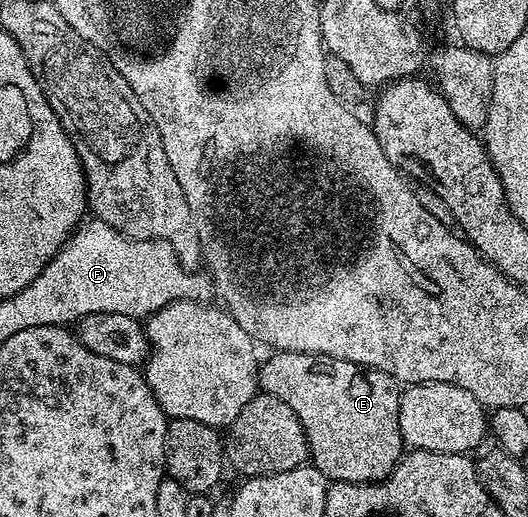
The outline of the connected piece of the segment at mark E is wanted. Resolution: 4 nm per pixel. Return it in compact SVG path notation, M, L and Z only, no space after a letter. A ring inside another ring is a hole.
M276 352L259 366L259 388L270 396L281 398L301 424L311 451L310 463L327 477L340 484L378 484L398 466L405 455L399 429L400 385L389 374L366 368L320 352Z

